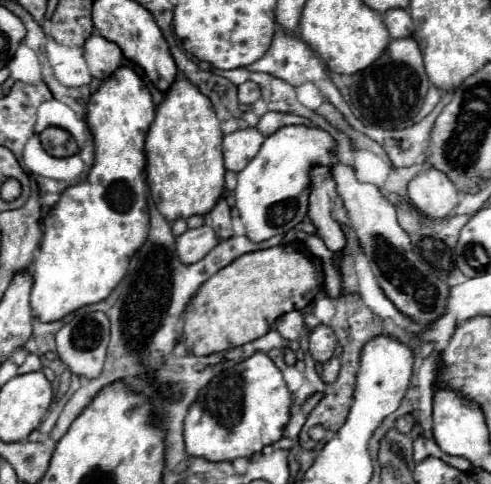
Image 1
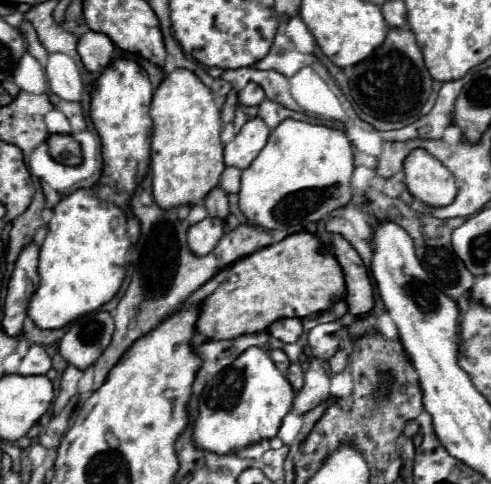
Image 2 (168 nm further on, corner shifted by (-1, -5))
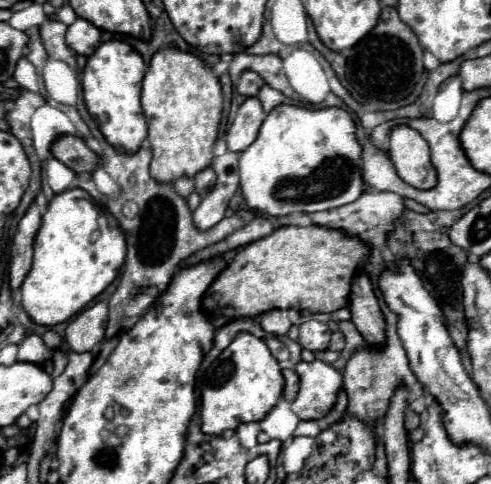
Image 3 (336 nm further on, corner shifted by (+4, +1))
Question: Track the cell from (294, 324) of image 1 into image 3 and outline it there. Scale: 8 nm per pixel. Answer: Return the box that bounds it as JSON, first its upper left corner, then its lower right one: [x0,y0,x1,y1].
[259,310,291,336]

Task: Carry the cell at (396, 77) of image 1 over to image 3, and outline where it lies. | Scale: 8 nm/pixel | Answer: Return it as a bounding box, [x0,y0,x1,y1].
[347,6,423,100]

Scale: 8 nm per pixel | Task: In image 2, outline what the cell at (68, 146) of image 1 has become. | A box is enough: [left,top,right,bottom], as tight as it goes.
[46,134,82,166]

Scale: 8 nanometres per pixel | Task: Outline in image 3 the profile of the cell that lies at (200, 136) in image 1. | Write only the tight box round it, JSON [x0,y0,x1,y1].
[141,48,223,182]

